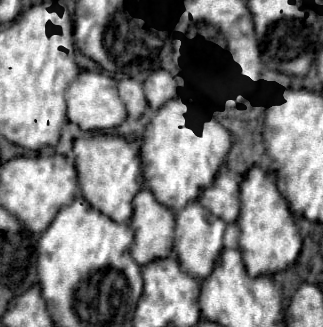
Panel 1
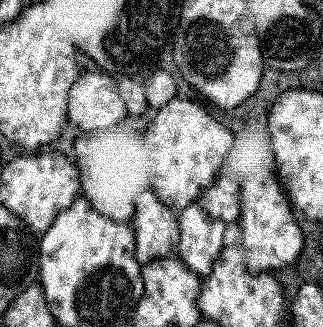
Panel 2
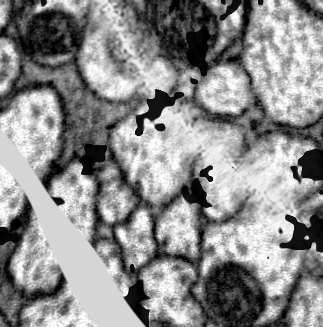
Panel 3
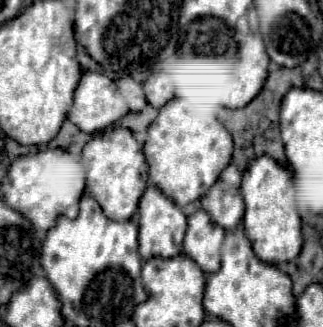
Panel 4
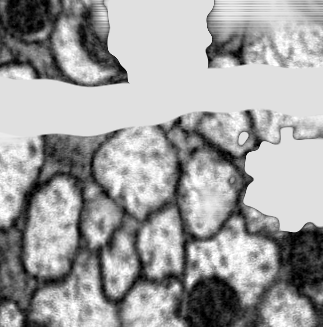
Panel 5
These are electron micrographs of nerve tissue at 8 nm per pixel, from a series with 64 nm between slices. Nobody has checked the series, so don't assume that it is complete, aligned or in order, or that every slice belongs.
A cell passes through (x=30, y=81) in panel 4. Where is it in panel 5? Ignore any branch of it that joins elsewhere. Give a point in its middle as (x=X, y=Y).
(x=289, y=56)

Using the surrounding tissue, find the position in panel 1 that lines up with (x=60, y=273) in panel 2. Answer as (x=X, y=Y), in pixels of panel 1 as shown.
(x=60, y=273)

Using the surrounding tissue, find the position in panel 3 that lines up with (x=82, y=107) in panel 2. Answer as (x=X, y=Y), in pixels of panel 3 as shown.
(x=239, y=93)

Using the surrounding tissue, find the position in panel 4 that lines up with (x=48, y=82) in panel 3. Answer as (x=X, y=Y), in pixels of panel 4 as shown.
(x=292, y=85)

